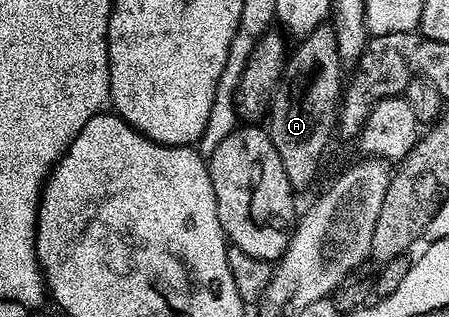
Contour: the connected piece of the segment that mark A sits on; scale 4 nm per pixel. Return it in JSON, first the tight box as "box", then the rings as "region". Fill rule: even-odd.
{"box":[265,24,345,191],"region":[[[330,24],[318,25],[297,45],[285,62],[281,84],[270,98],[265,128],[273,147],[277,147],[281,167],[285,167],[285,179],[289,179],[292,190],[300,191],[314,183],[323,152],[331,141],[331,129],[333,133],[336,128],[345,65],[338,55],[337,39]]]}

